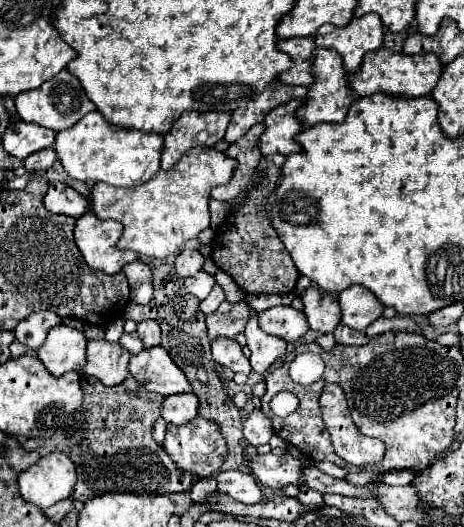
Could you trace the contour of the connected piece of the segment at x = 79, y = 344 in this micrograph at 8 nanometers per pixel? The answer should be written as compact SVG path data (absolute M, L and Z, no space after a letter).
M60 323L48 331L36 355L54 377L66 371L80 371L86 361L86 337L82 331Z

